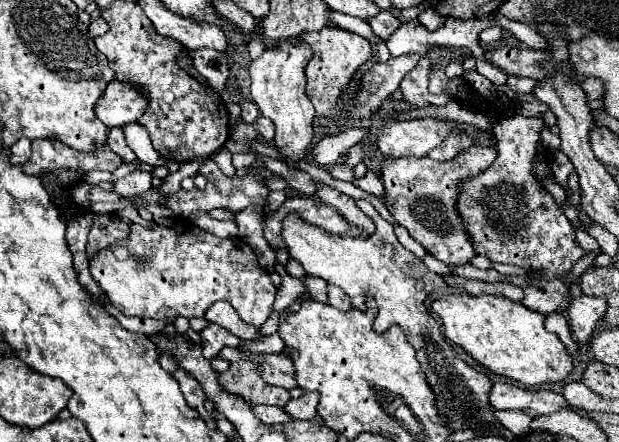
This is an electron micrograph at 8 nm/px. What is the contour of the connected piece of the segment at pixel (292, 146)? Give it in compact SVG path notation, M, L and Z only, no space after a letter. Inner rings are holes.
M291 38L279 40L275 42L275 48L265 48L265 52L251 62L249 72L251 72L251 100L259 106L259 112L267 118L273 120L277 132L275 132L275 146L279 148L279 152L283 156L287 156L289 160L303 160L303 156L307 154L307 150L311 148L311 138L313 138L313 104L305 94L305 66L311 60L313 50L305 40L297 40L293 42Z

